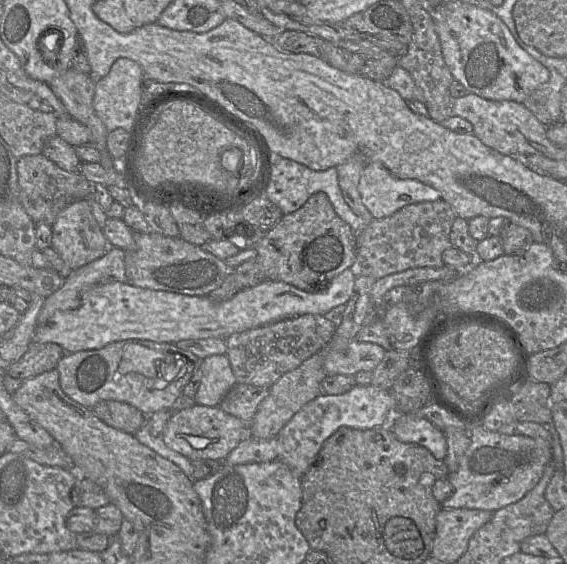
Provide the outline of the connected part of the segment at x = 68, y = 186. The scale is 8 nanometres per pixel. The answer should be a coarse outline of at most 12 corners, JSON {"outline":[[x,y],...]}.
{"outline":[[42,153],[17,161],[19,200],[52,225],[95,186]]}

